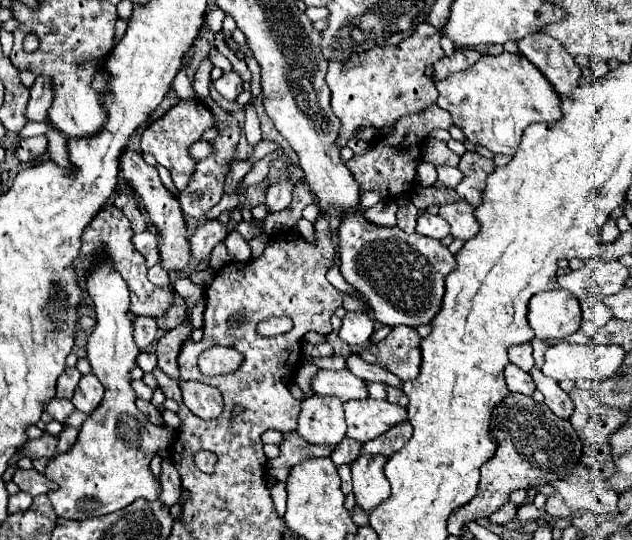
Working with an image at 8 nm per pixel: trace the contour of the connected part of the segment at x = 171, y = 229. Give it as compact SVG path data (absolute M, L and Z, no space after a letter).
M124 151L122 159L120 159L120 169L124 179L130 183L130 187L138 193L138 197L144 203L144 209L150 215L152 225L158 231L158 243L160 243L160 257L162 257L162 267L166 271L178 271L188 267L190 261L190 245L188 245L188 237L186 237L186 223L184 223L184 215L180 209L180 203L174 195L170 195L170 191L162 185L156 167L148 165L142 155L134 153L134 151Z

